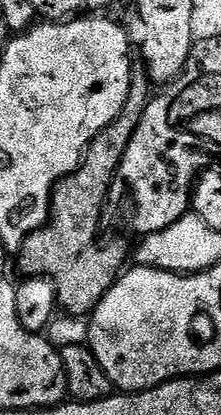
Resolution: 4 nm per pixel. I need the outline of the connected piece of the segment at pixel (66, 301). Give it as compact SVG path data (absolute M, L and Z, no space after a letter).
M135 68L130 78L128 99L120 115L108 127L104 127L104 131L100 131L96 139L92 139L77 171L55 185L54 193L50 196L49 219L42 228L28 235L22 248L17 250L19 271L26 273L22 275L27 278L45 277L52 282L58 293L58 309L63 314L89 318L127 268L125 243L98 241L98 224L104 221L110 187L118 174L128 139L132 139L140 119L144 119L144 111L151 96L150 76L145 68Z

